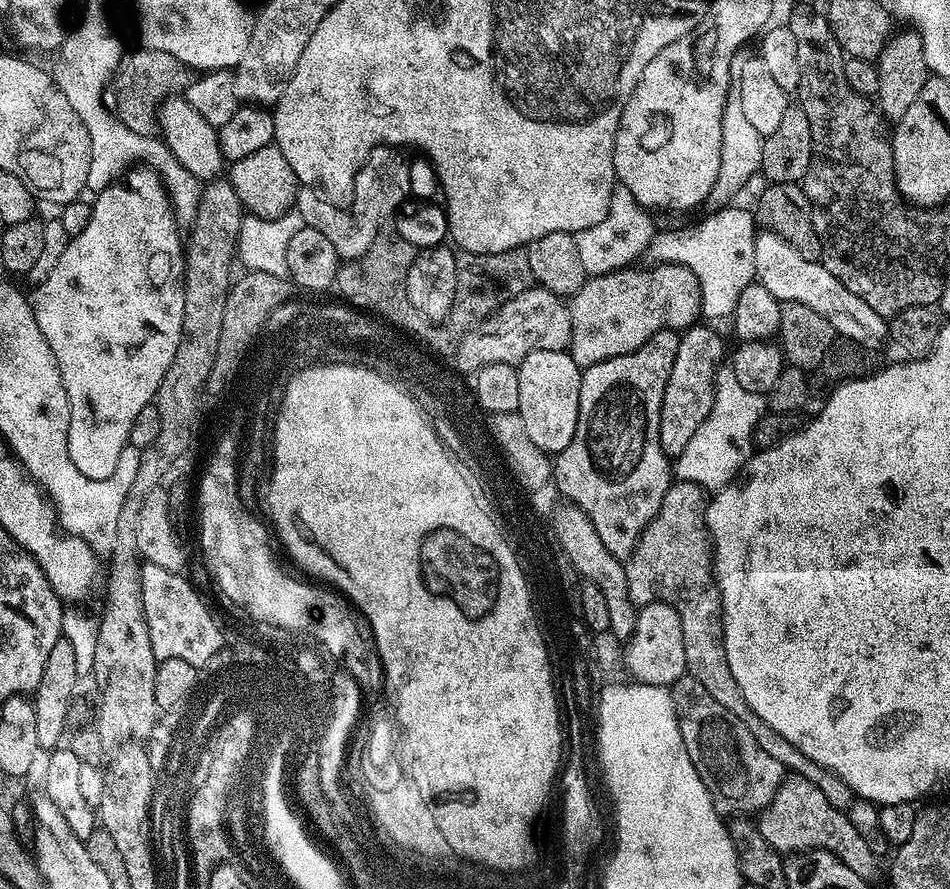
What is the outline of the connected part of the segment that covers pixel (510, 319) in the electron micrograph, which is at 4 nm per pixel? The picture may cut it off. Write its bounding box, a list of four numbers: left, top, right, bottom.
[459,286,572,374]

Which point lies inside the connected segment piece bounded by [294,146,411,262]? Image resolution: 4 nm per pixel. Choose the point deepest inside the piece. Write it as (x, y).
(383, 183)

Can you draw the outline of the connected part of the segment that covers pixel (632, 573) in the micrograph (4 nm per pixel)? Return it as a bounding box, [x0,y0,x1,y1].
[624,499,854,810]

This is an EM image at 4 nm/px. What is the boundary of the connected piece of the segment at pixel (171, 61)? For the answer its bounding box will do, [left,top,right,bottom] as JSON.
[110,46,190,136]

